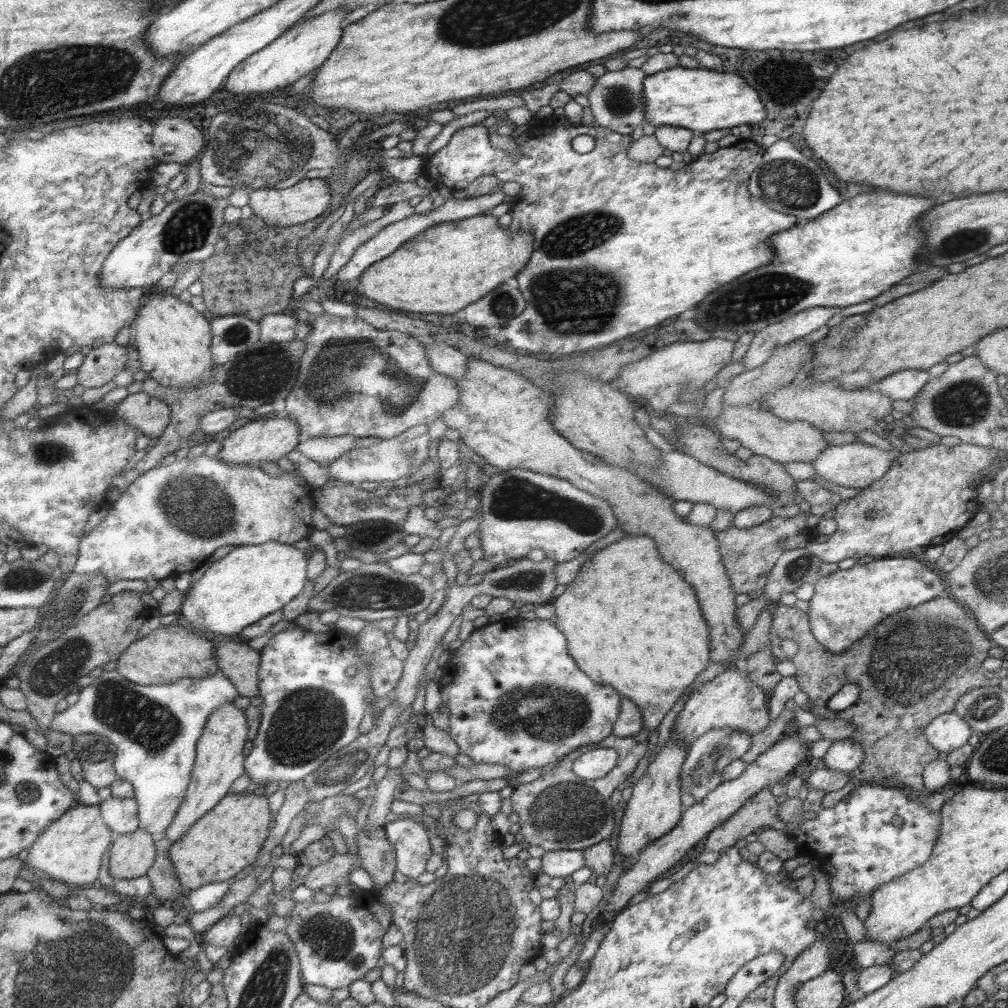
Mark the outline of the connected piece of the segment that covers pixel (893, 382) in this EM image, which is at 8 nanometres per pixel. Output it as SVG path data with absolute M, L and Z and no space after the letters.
M898 370L876 382L875 390L893 400L911 400L930 379L924 370Z

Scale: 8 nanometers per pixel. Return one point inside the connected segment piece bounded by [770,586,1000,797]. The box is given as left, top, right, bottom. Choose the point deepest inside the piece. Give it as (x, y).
(911, 667)

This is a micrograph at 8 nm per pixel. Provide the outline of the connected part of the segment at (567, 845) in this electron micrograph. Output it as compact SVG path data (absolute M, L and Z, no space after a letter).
M644 725L633 736L621 738L610 735L600 740L597 745L615 750L618 762L609 773L595 780L582 780L574 777L572 772L573 761L583 752L597 747L591 743L574 749L557 762L555 768L551 768L529 783L512 782L509 800L512 802L512 811L519 817L519 832L523 836L523 845L540 846L544 851L563 849L582 851L597 842L609 839L615 826L612 815L614 807L609 796L618 784L631 777L639 764L638 761L645 756L647 744L648 732Z

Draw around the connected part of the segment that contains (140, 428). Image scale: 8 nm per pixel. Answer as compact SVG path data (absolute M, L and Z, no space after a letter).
M144 392L128 394L114 405L117 419L154 441L170 421L170 408Z

